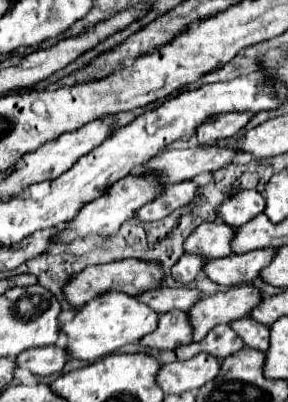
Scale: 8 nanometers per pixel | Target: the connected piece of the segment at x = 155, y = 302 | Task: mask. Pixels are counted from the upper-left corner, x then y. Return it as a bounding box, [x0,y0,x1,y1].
[135,286,201,314]

